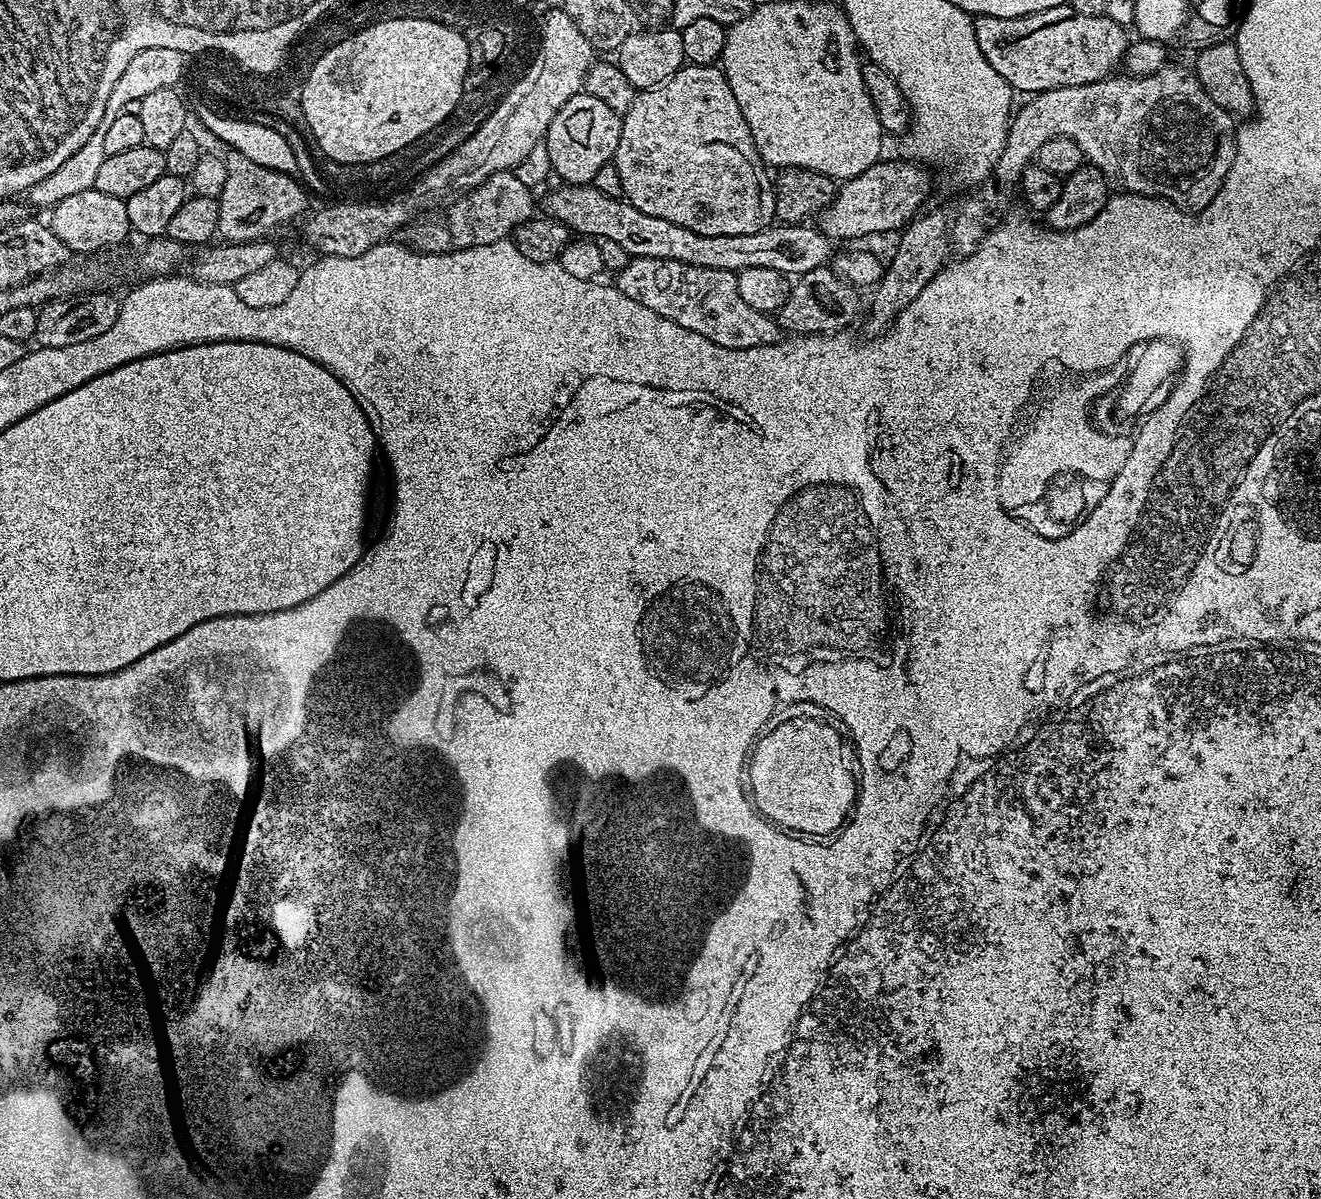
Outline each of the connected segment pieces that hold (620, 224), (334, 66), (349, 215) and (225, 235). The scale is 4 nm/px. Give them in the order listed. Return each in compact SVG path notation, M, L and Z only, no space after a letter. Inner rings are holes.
M564 184L548 196L547 215L560 220L577 237L595 238L597 241L618 242L631 258L662 258L686 262L690 266L706 266L710 270L730 270L738 273L750 266L766 266L783 272L789 278L799 278L810 270L823 268L833 259L833 241L811 223L773 223L754 234L698 234L686 226L642 214L638 206L623 198L609 198L591 184Z
M402 18L399 23L383 24L364 32L351 43L328 53L312 73L304 96L308 120L312 120L312 128L316 128L322 148L340 160L372 159L394 148L411 149L415 140L422 139L449 119L449 108L458 108L456 96L464 75L467 48L462 34L453 28L429 20Z
M556 6L556 8L550 9L545 14L544 25L540 28L540 36L540 49L537 50L536 57L534 52L527 71L505 91L508 93L497 102L496 109L449 156L442 157L421 178L420 184L424 189L420 192L420 200L416 196L400 194L396 204L392 204L387 208L377 208L375 205L337 208L333 202L329 203L326 208L318 209L312 217L309 215L303 221L303 223L305 222L304 236L317 248L317 253L325 256L358 258L362 254L366 254L366 250L391 241L395 237L392 235L399 228L405 227L404 229L407 229L417 219L416 211L419 210L420 204L422 207L428 208L431 204L438 203L439 200L445 199L444 201L447 201L457 194L471 191L472 188L478 187L480 183L496 171L519 169L519 164L523 165L527 161L530 150L534 150L534 146L538 146L547 137L550 122L554 122L558 110L562 110L562 106L566 106L566 102L570 102L570 98L580 95L586 74L592 69L594 63L594 49L591 42L586 38L586 34L582 34L582 30L574 24L574 18L570 18L570 14L564 12L563 7Z
M225 151L223 157L226 162L226 186L222 186L222 194L218 198L218 236L221 241L241 244L263 240L272 234L268 232L290 223L295 216L305 215L306 188L297 177L259 165L238 151Z

